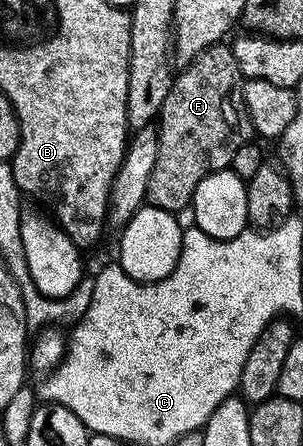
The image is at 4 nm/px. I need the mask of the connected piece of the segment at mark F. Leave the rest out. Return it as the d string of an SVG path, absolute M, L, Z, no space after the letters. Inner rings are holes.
M226 44L209 46L175 77L156 122L158 151L146 189L149 205L171 212L179 212L178 210L184 209L185 206L187 209L196 192L196 184L200 184L204 176L230 167L232 156L236 156L236 148L252 141L255 137L254 125L242 99L243 82L242 69L238 66L233 49Z

